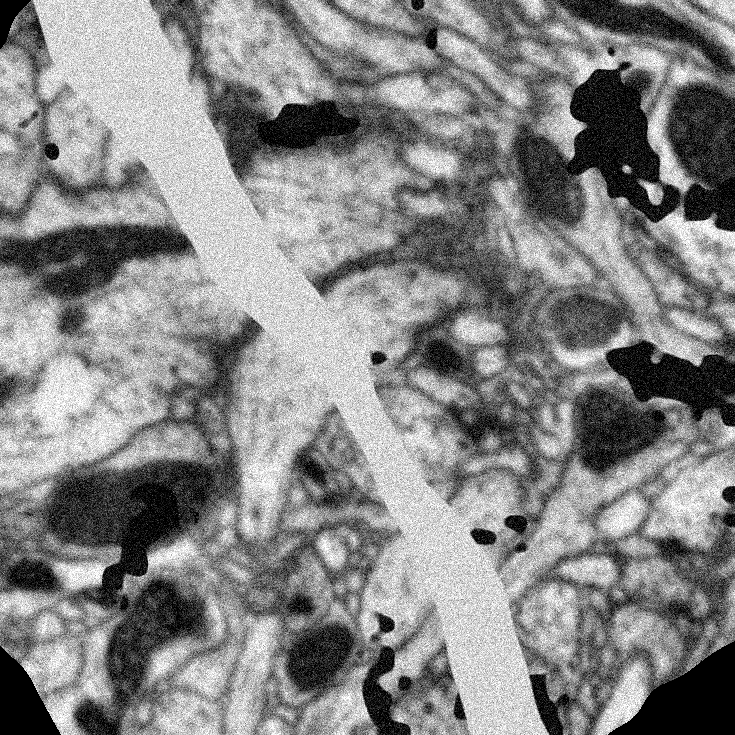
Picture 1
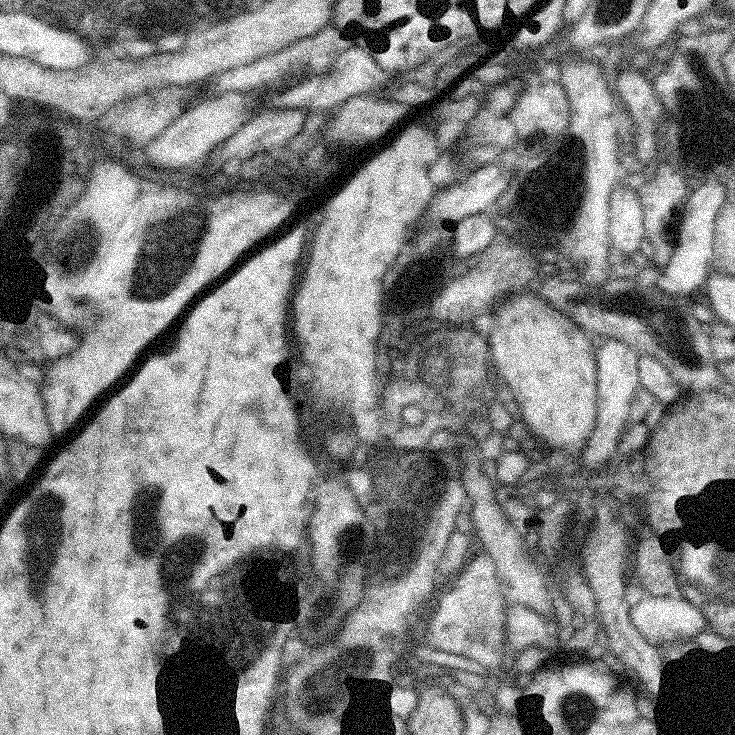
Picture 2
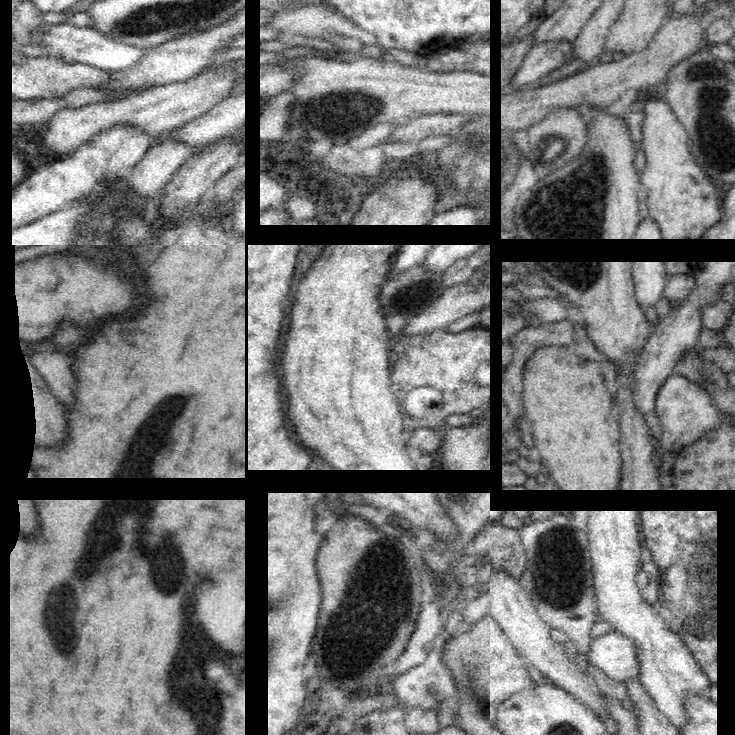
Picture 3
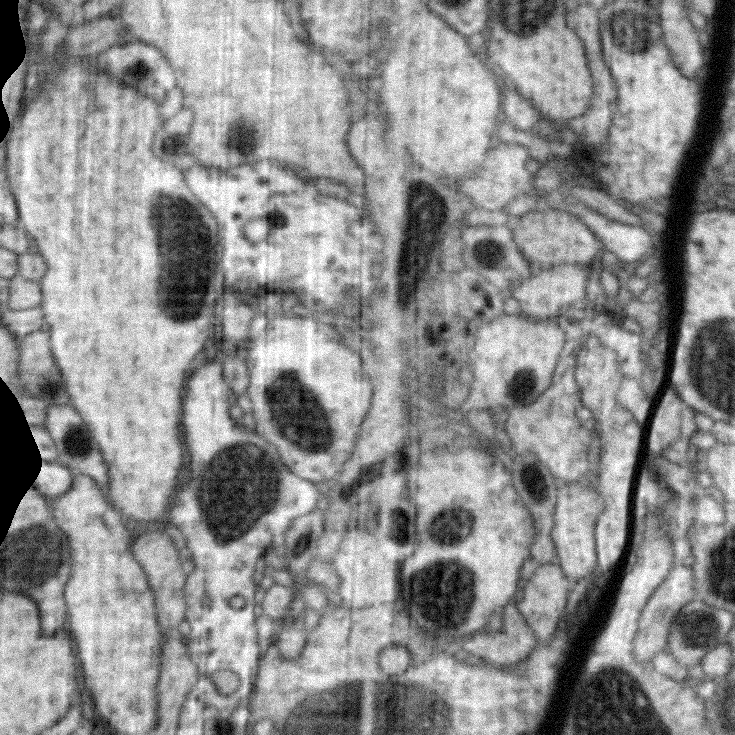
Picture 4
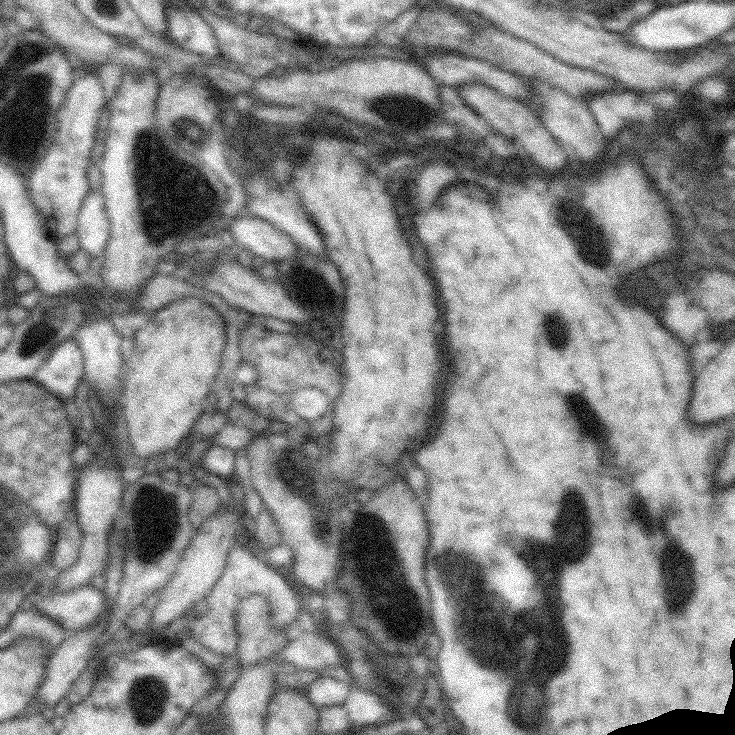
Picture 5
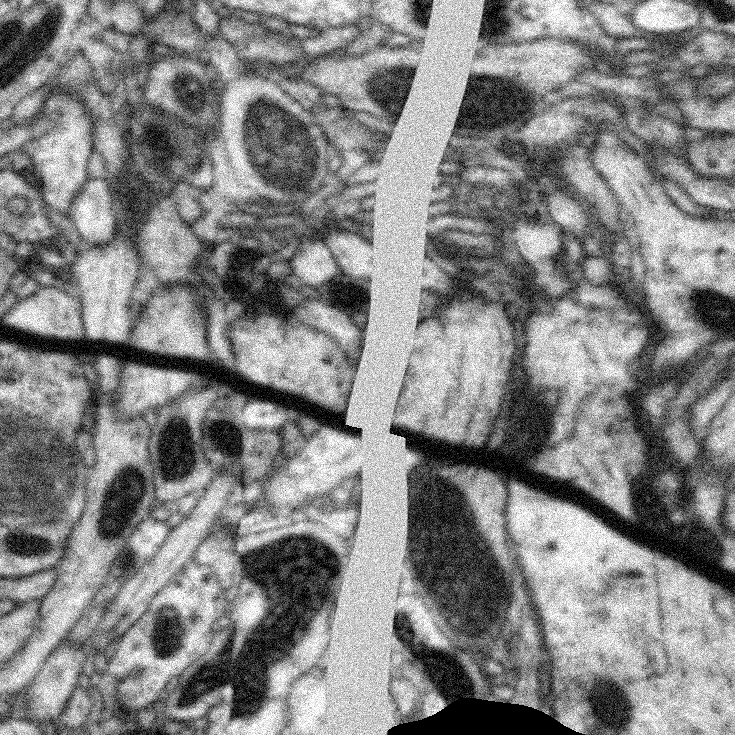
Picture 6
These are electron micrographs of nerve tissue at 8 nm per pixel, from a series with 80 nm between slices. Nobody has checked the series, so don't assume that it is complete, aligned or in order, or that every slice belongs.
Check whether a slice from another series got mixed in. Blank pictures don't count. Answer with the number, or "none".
4

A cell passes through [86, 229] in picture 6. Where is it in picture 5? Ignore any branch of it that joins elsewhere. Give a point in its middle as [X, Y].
[93, 229]

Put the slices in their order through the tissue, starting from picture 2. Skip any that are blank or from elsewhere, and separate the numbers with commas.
2, 5, 3, 1, 6

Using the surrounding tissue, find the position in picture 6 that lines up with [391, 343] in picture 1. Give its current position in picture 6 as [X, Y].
[425, 334]

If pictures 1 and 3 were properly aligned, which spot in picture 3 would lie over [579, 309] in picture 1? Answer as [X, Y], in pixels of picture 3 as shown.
[454, 155]

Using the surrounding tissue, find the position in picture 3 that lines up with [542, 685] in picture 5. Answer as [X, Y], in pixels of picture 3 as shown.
[196, 713]

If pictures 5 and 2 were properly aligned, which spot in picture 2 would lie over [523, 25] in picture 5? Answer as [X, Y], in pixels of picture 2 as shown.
[224, 57]

